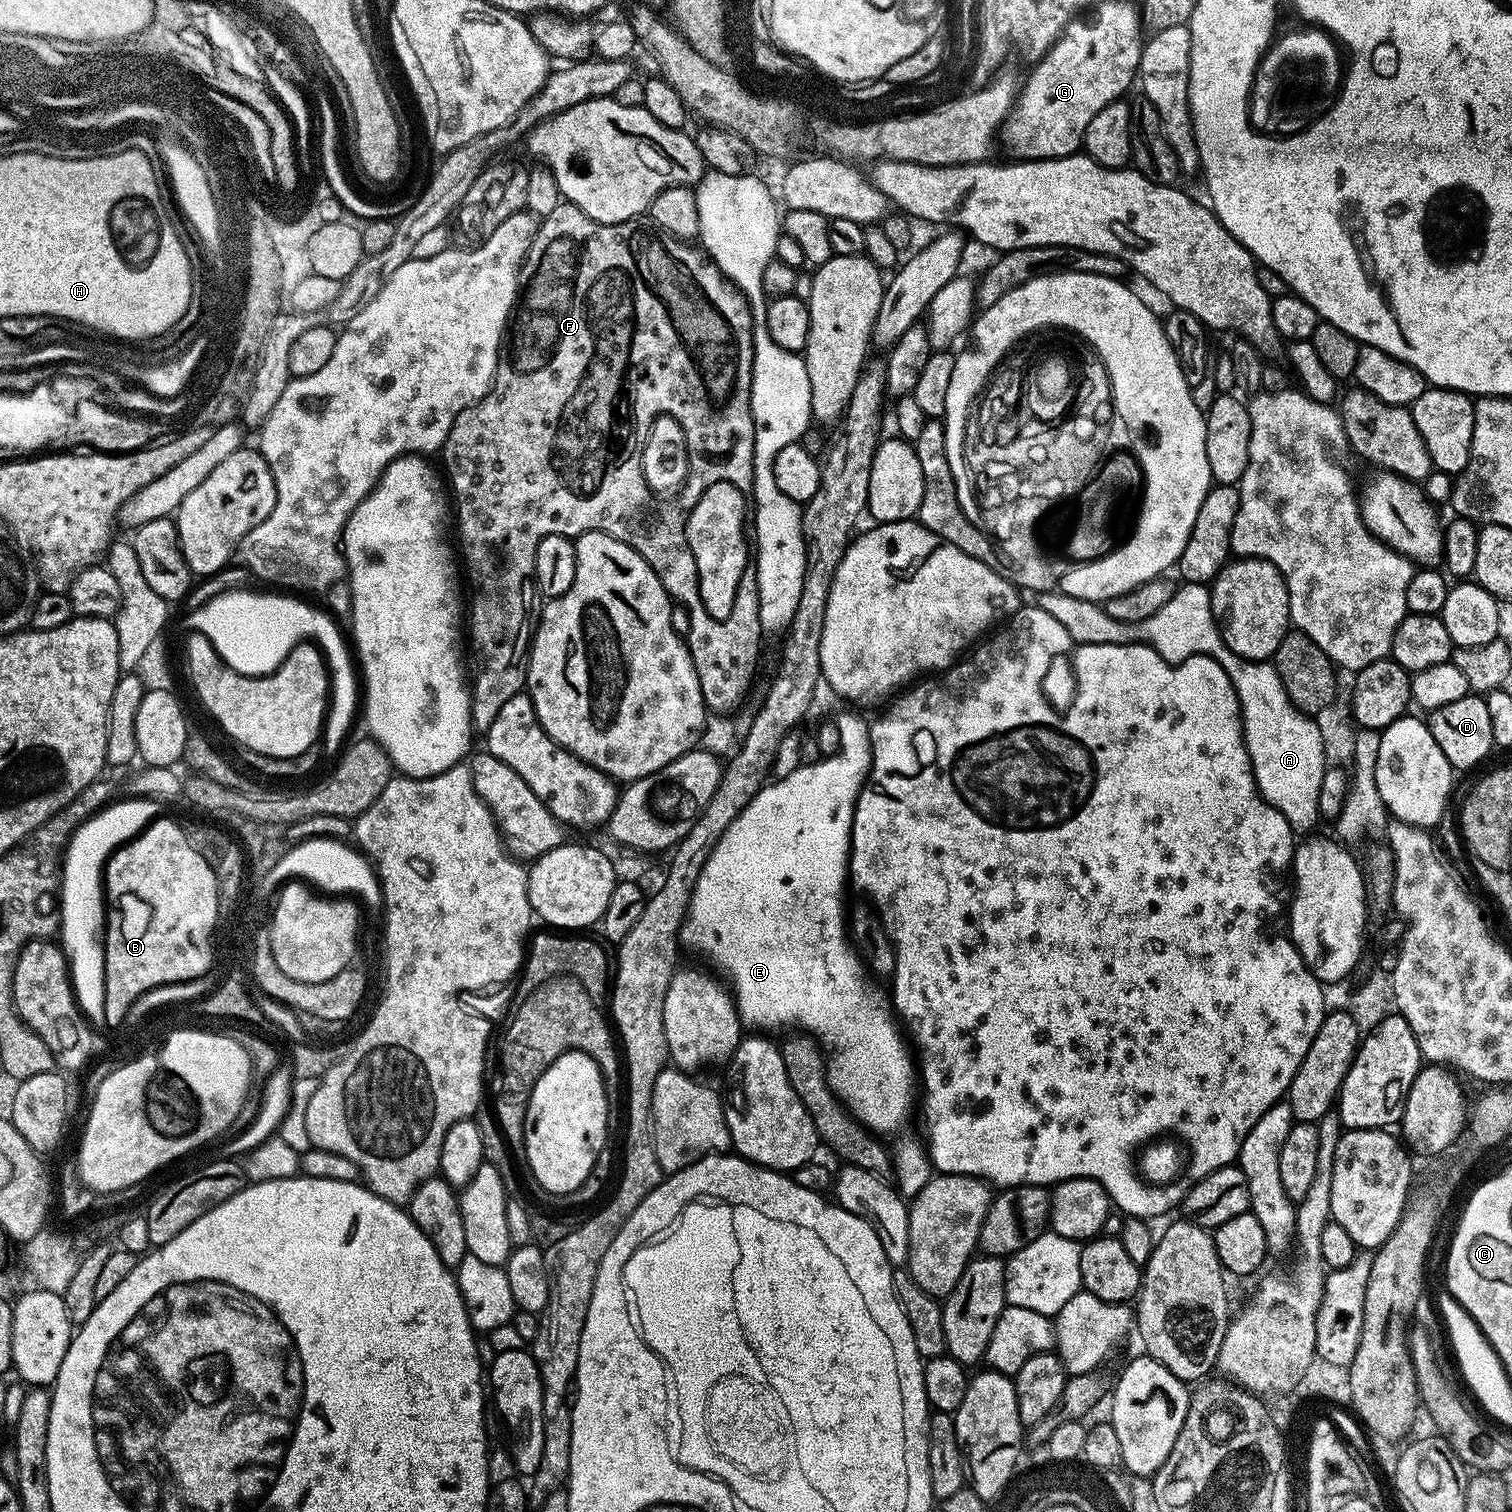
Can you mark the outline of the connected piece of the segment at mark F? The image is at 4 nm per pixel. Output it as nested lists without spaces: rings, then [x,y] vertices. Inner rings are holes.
[[[567,202],[561,203],[559,208],[550,210],[550,214],[546,217],[543,217],[543,219],[539,221],[536,230],[536,236],[532,240],[533,249],[536,249],[539,252],[540,248],[540,261],[538,261],[536,264],[537,270],[540,272],[556,272],[559,269],[566,270],[568,271],[568,276],[572,280],[572,282],[568,285],[567,282],[564,280],[544,280],[543,276],[538,274],[533,278],[532,281],[529,282],[528,289],[526,289],[525,292],[523,289],[522,301],[519,305],[518,311],[515,313],[514,316],[514,328],[516,324],[516,333],[514,333],[512,336],[512,353],[510,353],[509,356],[507,353],[507,355],[505,355],[503,359],[501,359],[500,363],[496,365],[496,375],[493,376],[492,386],[488,389],[488,392],[485,393],[484,398],[482,400],[476,401],[476,403],[473,404],[471,408],[463,408],[462,411],[458,414],[458,418],[454,418],[454,426],[450,426],[450,430],[448,431],[448,437],[445,438],[444,447],[442,449],[442,457],[444,456],[444,464],[446,467],[448,467],[449,477],[447,476],[447,479],[450,481],[451,491],[454,493],[454,496],[454,491],[456,491],[457,496],[457,500],[456,496],[454,500],[454,516],[457,516],[457,518],[460,519],[460,540],[462,543],[464,543],[464,556],[462,552],[462,560],[463,563],[466,565],[467,579],[469,576],[469,578],[472,579],[473,586],[476,587],[476,593],[474,593],[472,596],[472,604],[470,600],[470,620],[472,616],[472,644],[474,647],[476,647],[477,658],[480,659],[480,673],[477,674],[476,684],[474,680],[474,687],[471,689],[472,723],[477,733],[487,733],[489,726],[491,726],[494,722],[494,718],[498,718],[498,710],[502,710],[502,706],[506,706],[506,702],[510,702],[510,698],[521,695],[521,693],[523,693],[526,688],[526,681],[528,678],[528,655],[530,652],[530,637],[533,635],[534,632],[533,621],[528,621],[528,615],[530,615],[532,612],[534,554],[538,550],[538,542],[542,542],[542,538],[546,538],[547,536],[566,536],[569,538],[575,538],[582,535],[584,532],[588,532],[588,508],[584,508],[584,512],[580,512],[580,499],[572,496],[572,493],[568,493],[565,492],[565,490],[562,490],[562,486],[558,484],[558,480],[556,480],[556,476],[552,474],[552,470],[550,470],[550,468],[578,468],[578,464],[576,464],[576,462],[580,462],[580,460],[582,460],[582,456],[584,456],[584,454],[588,454],[588,448],[590,448],[590,442],[592,442],[592,440],[598,440],[598,442],[600,442],[600,458],[598,458],[598,452],[594,452],[594,458],[592,458],[592,466],[594,466],[594,462],[602,462],[602,466],[604,468],[626,468],[626,466],[630,468],[630,460],[626,460],[626,458],[622,456],[622,454],[624,454],[624,450],[628,448],[628,444],[626,444],[626,442],[622,440],[622,434],[626,434],[626,436],[628,436],[628,430],[620,430],[620,416],[628,416],[628,412],[624,412],[624,410],[627,408],[636,408],[641,410],[647,407],[649,409],[658,410],[662,414],[670,414],[670,418],[678,418],[678,426],[682,426],[684,428],[684,437],[686,438],[686,446],[688,447],[688,479],[684,481],[682,487],[679,489],[680,493],[682,493],[683,496],[696,496],[698,498],[698,494],[703,494],[703,492],[706,491],[708,487],[714,485],[712,480],[708,480],[708,476],[704,476],[704,466],[719,466],[720,476],[724,476],[722,482],[732,483],[733,486],[737,486],[737,484],[744,484],[741,491],[745,494],[751,493],[752,491],[752,463],[754,462],[754,450],[756,449],[756,447],[754,446],[754,422],[752,421],[752,359],[754,358],[754,354],[756,353],[756,351],[754,351],[752,348],[752,310],[748,306],[748,299],[744,297],[744,293],[736,287],[736,283],[734,283],[734,281],[728,279],[728,277],[725,276],[722,269],[720,269],[719,266],[714,263],[714,261],[712,261],[712,257],[701,251],[699,247],[696,247],[696,249],[691,248],[692,246],[693,245],[691,243],[681,240],[679,236],[669,232],[668,229],[659,228],[658,225],[652,223],[651,219],[637,218],[634,220],[627,220],[626,222],[622,222],[621,224],[603,224],[602,222],[598,222],[594,218],[590,218],[585,212],[583,212],[583,210],[579,208],[578,205],[570,204]],[[684,323],[688,323],[688,336],[690,339],[692,339],[692,341],[688,341],[687,338],[684,337],[682,333],[680,333],[679,327]],[[688,351],[694,356],[695,360],[698,362],[700,371],[694,364],[691,356],[688,354]],[[702,378],[709,381],[709,384],[713,386],[715,398],[721,398],[721,396],[726,396],[732,399],[730,427],[736,431],[736,434],[730,433],[727,421],[725,419],[717,419],[712,416],[711,413],[706,412],[706,410],[709,410],[709,407],[706,407],[706,402],[704,402],[704,398],[702,398],[702,388],[700,388],[700,380]],[[602,436],[606,436],[608,444],[602,444]]]

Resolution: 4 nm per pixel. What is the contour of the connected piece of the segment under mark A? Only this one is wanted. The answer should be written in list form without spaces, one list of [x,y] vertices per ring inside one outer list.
[[[1181,583],[1176,593],[1158,610],[1158,614],[1150,614],[1141,624],[1134,624],[1117,620],[1114,616],[1108,616],[1103,607],[1095,600],[1079,600],[1070,598],[1065,592],[1053,590],[1044,592],[1037,600],[1035,607],[1046,610],[1050,618],[1058,618],[1064,627],[1064,635],[1069,641],[1076,640],[1077,645],[1082,644],[1122,644],[1131,645],[1132,640],[1141,636],[1153,649],[1155,655],[1161,656],[1167,664],[1178,665],[1191,656],[1209,656],[1226,670],[1230,682],[1236,688],[1240,699],[1240,714],[1244,722],[1244,745],[1248,747],[1248,753],[1252,759],[1252,773],[1256,775],[1256,785],[1260,788],[1260,795],[1270,806],[1274,806],[1290,822],[1293,833],[1308,832],[1315,826],[1316,820],[1321,819],[1318,796],[1322,790],[1322,780],[1326,771],[1324,764],[1324,736],[1320,733],[1321,725],[1315,724],[1311,715],[1299,712],[1299,710],[1288,700],[1286,690],[1282,686],[1282,678],[1278,678],[1276,665],[1272,662],[1261,662],[1259,660],[1247,660],[1236,656],[1226,646],[1226,642],[1220,637],[1220,628],[1216,619],[1212,617],[1212,594],[1205,585]]]

